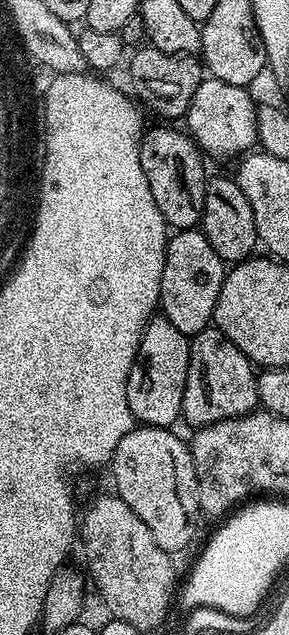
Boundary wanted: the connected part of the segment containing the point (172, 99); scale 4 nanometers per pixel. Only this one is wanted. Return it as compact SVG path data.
M140 46L136 52L127 57L128 76L132 79L131 91L135 97L144 102L143 107L165 116L165 121L176 122L176 119L187 117L188 107L194 98L194 90L206 79L206 69L195 55L175 56L151 46Z

